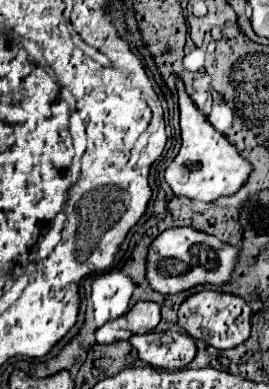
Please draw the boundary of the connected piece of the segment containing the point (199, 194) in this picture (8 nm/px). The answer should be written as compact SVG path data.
M178 80L178 102L180 102L180 128L182 128L182 150L166 168L166 182L176 196L190 200L214 202L220 196L236 194L252 174L252 166L238 154L234 144L226 140L214 126L200 114L194 102L188 98L182 82Z

